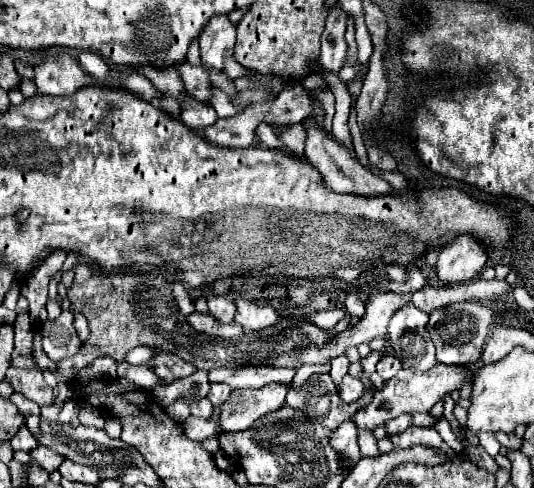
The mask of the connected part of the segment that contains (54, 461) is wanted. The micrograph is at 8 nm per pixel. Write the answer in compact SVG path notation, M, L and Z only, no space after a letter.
M37 446L35 452L29 452L37 462L41 462L41 466L47 470L47 472L53 472L61 466L61 462L65 460L65 456L59 456L57 452L51 452L49 448L43 448L43 446Z

